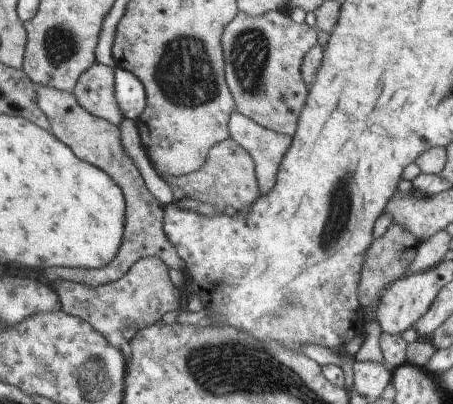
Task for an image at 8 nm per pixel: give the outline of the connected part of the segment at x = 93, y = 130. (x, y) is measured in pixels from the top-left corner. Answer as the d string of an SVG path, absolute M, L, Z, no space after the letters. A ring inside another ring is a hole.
M37 85L39 106L48 116L52 124L52 132L60 141L66 142L74 153L84 161L93 163L106 170L125 191L127 197L127 228L121 252L114 261L106 267L97 270L82 268L48 268L44 271L49 283L59 280L70 280L86 286L100 287L122 279L133 265L142 258L154 256L166 262L171 269L187 271L186 262L179 256L173 241L165 230L166 209L161 201L151 191L142 179L142 172L135 161L126 153L121 140L121 129L111 121L99 118L87 110L78 101L74 92L56 89L51 85Z

